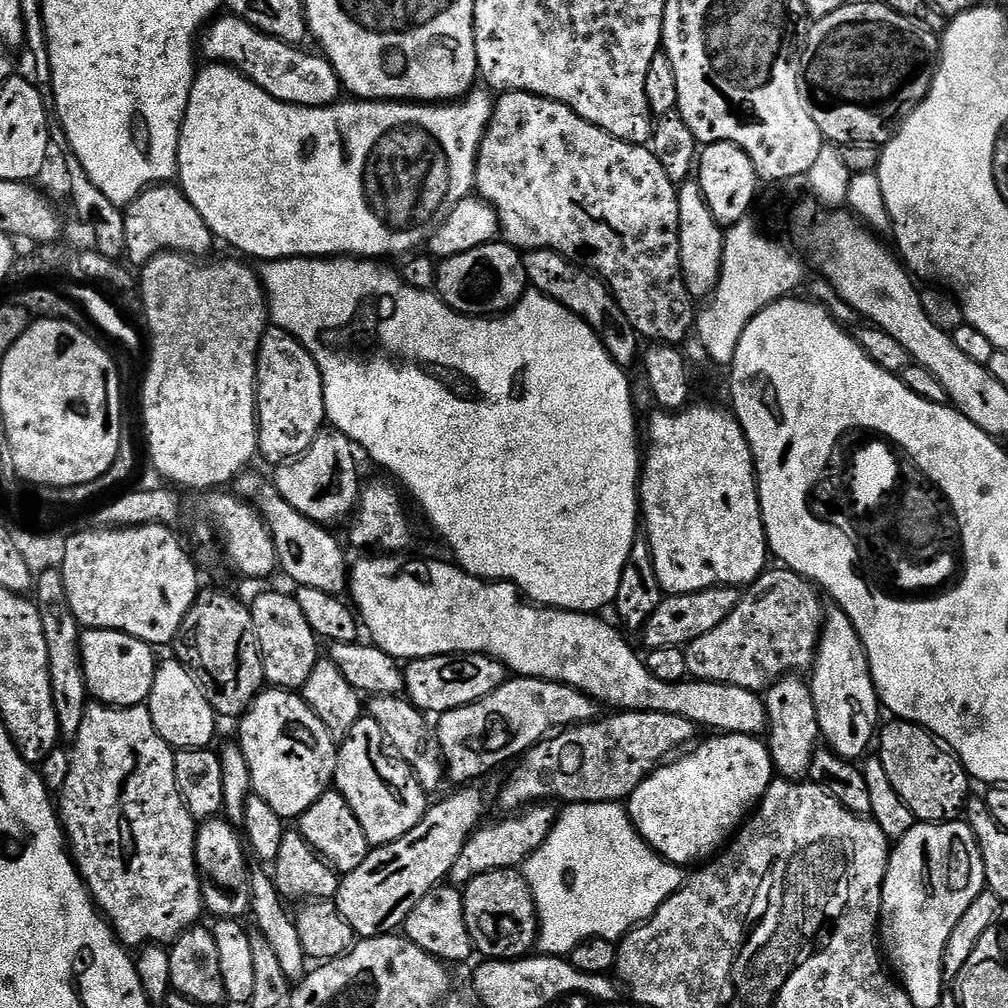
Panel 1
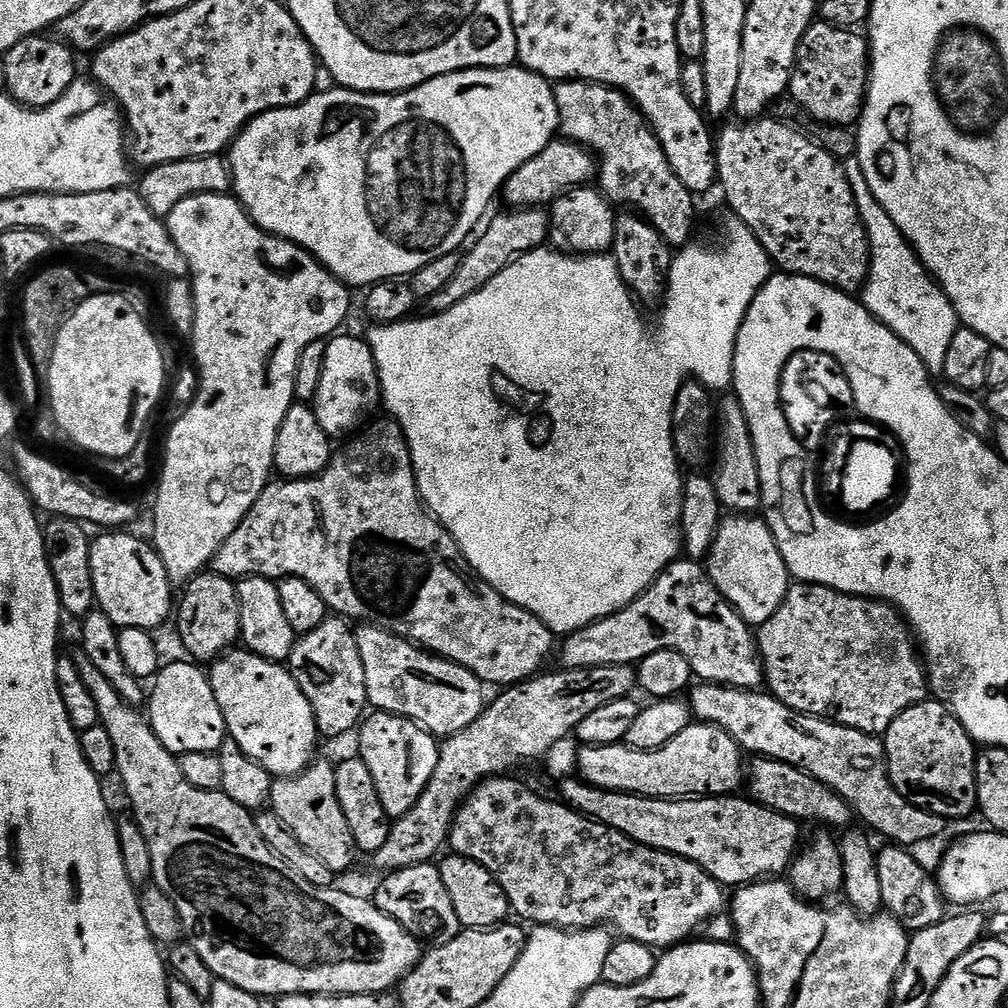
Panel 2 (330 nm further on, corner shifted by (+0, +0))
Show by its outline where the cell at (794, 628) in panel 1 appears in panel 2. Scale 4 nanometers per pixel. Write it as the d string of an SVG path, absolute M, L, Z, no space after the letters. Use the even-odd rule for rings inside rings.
M796 582L788 589L782 606L755 633L767 691L790 710L862 730L879 737L906 710L929 699L928 674L914 633L907 620L883 600L851 596L821 584Z

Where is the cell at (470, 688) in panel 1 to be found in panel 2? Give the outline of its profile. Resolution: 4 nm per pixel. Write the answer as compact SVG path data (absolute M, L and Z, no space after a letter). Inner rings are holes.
M677 558L673 560L642 595L634 598L634 602L630 602L622 610L618 610L612 616L596 620L593 624L585 628L579 628L577 632L567 633L567 635L563 637L563 640L564 645L562 645L561 648L559 645L558 656L560 652L561 665L563 665L564 668L597 668L598 666L614 666L615 664L631 664L636 666L639 665L642 658L646 658L650 654L654 654L663 648L669 648L678 654L682 654L682 658L686 658L686 662L690 662L693 677L699 678L701 681L709 684L725 684L728 688L746 688L749 690L759 689L761 685L764 684L764 666L760 663L760 654L756 646L756 637L753 629L722 598L720 591L713 586L712 579L708 576L705 565L687 558Z

